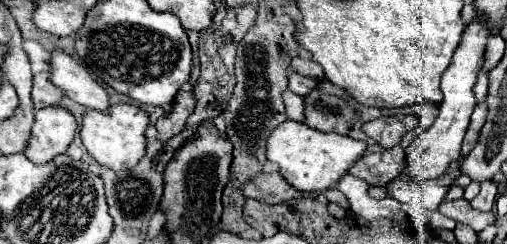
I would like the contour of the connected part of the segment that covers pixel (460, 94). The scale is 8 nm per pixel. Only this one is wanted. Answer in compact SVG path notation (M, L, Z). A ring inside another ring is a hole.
M471 22L463 34L463 42L457 48L457 54L453 56L453 64L445 70L441 76L441 92L443 92L443 102L439 106L439 116L437 120L423 132L419 134L405 150L405 168L401 176L409 176L411 180L427 180L435 178L437 174L443 174L457 158L461 152L461 142L465 136L465 130L469 126L469 116L475 108L475 96L473 96L473 86L477 82L477 74L483 68L485 60L485 44L487 44L487 30L479 22Z

